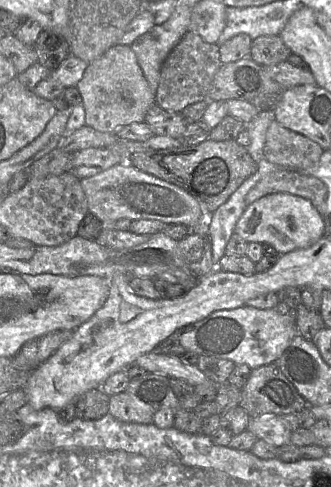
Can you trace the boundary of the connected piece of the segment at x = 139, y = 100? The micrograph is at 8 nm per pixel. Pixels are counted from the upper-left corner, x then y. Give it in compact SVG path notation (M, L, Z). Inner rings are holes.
M118 44L89 64L77 84L86 111L86 125L97 131L114 133L119 127L143 122L149 108L156 103L155 92L144 76L130 45Z

